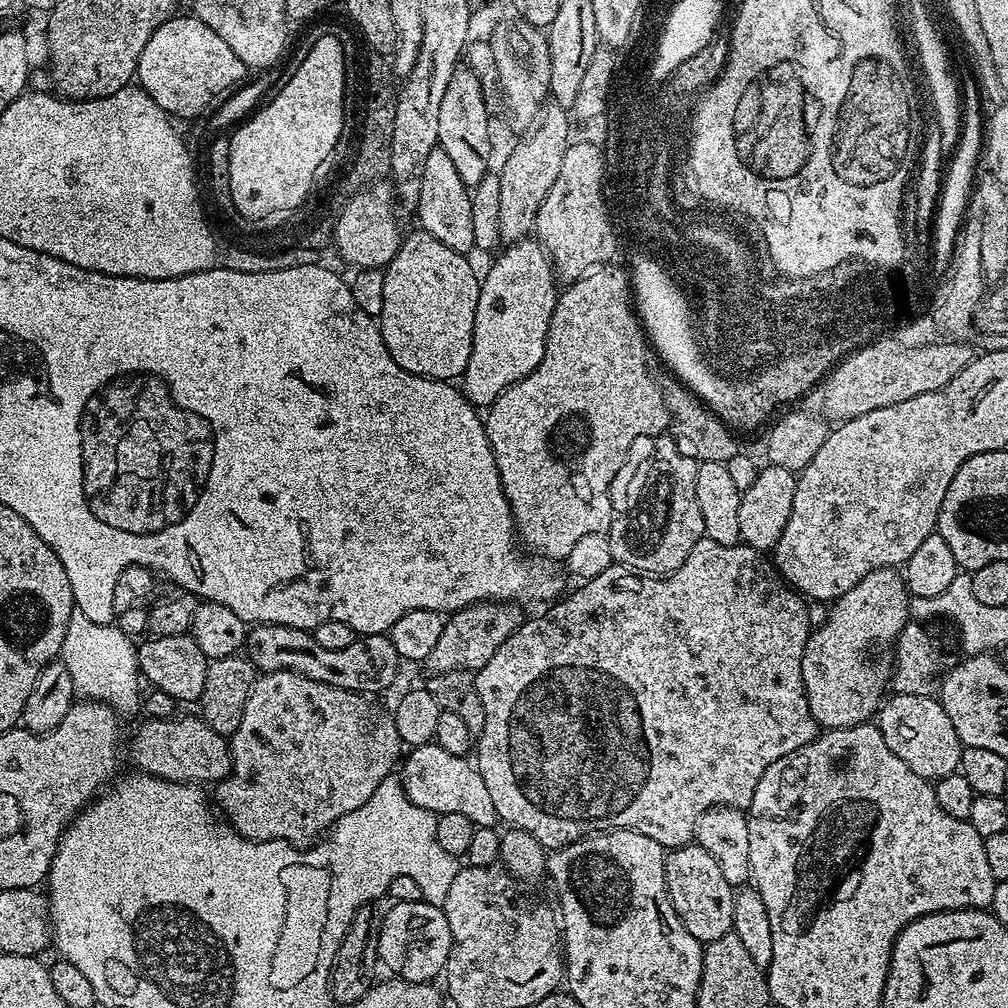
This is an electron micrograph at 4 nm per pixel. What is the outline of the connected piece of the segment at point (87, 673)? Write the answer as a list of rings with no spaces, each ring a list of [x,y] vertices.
[[[73,611],[70,622],[66,626],[66,638],[62,642],[59,659],[63,660],[66,670],[70,670],[70,678],[76,687],[77,697],[85,700],[99,700],[111,706],[118,714],[139,713],[142,708],[142,687],[140,688],[142,677],[136,661],[137,645],[132,644],[131,638],[122,629],[116,627],[115,623],[90,622],[90,618],[86,618],[86,614]]]

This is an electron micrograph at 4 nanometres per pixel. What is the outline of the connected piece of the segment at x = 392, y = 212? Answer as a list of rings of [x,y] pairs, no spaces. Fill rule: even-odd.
[[[377,182],[369,184],[361,189],[356,197],[350,197],[343,205],[344,209],[340,212],[340,217],[335,217],[334,248],[340,251],[340,256],[348,264],[353,264],[353,269],[361,268],[384,268],[394,258],[402,239],[400,232],[400,220],[396,217],[398,201],[394,195],[391,183]]]

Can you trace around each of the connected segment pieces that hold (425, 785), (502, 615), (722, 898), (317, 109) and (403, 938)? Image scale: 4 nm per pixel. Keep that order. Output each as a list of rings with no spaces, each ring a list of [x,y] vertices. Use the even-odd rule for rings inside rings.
[[[435,742],[412,748],[409,753],[402,760],[402,783],[404,792],[414,806],[422,806],[422,810],[435,812],[437,816],[466,814],[466,818],[470,818],[470,822],[478,828],[490,828],[497,823],[494,802],[490,802],[486,782],[482,782],[482,774],[476,769],[475,763],[442,750],[442,746]]]
[[[484,600],[451,613],[442,626],[442,635],[434,650],[430,650],[426,661],[429,673],[454,672],[457,670],[478,670],[494,658],[494,650],[514,634],[524,623],[525,613],[520,613],[521,605],[516,602]]]
[[[689,842],[681,848],[671,849],[664,857],[666,890],[682,926],[694,934],[694,938],[706,945],[732,931],[734,922],[734,886],[726,882],[718,862],[702,850],[702,846]]]
[[[318,37],[309,46],[296,73],[285,84],[283,81],[275,95],[231,133],[230,194],[234,204],[245,213],[264,216],[265,212],[272,212],[274,208],[290,208],[296,212],[304,204],[300,196],[308,200],[304,188],[308,188],[308,180],[316,184],[312,179],[312,168],[324,160],[324,152],[332,148],[332,140],[336,140],[336,132],[340,132],[340,47],[343,44],[341,37]]]
[[[427,900],[418,902],[393,903],[392,909],[383,913],[378,938],[378,960],[389,968],[393,977],[409,980],[415,984],[432,982],[443,973],[448,955],[452,949],[450,922],[439,904],[430,904]]]

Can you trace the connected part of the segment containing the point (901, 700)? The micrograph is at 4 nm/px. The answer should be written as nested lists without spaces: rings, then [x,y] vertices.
[[[889,695],[878,709],[878,727],[882,738],[886,738],[886,746],[890,746],[890,750],[898,754],[898,758],[902,758],[902,762],[906,762],[906,766],[910,766],[910,770],[914,770],[914,774],[918,774],[923,780],[935,782],[959,769],[962,745],[954,730],[954,722],[950,722],[943,703],[936,696]]]

